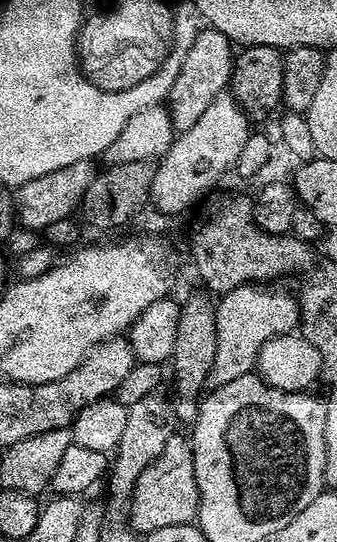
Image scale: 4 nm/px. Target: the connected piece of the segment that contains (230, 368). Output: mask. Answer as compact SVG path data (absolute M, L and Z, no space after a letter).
M256 284L238 285L235 291L224 294L216 302L217 346L215 361L205 379L210 390L231 383L231 379L239 379L254 372L259 351L272 337L281 337L285 333L294 332L299 325L299 301L296 296L284 293L277 287L258 287Z

